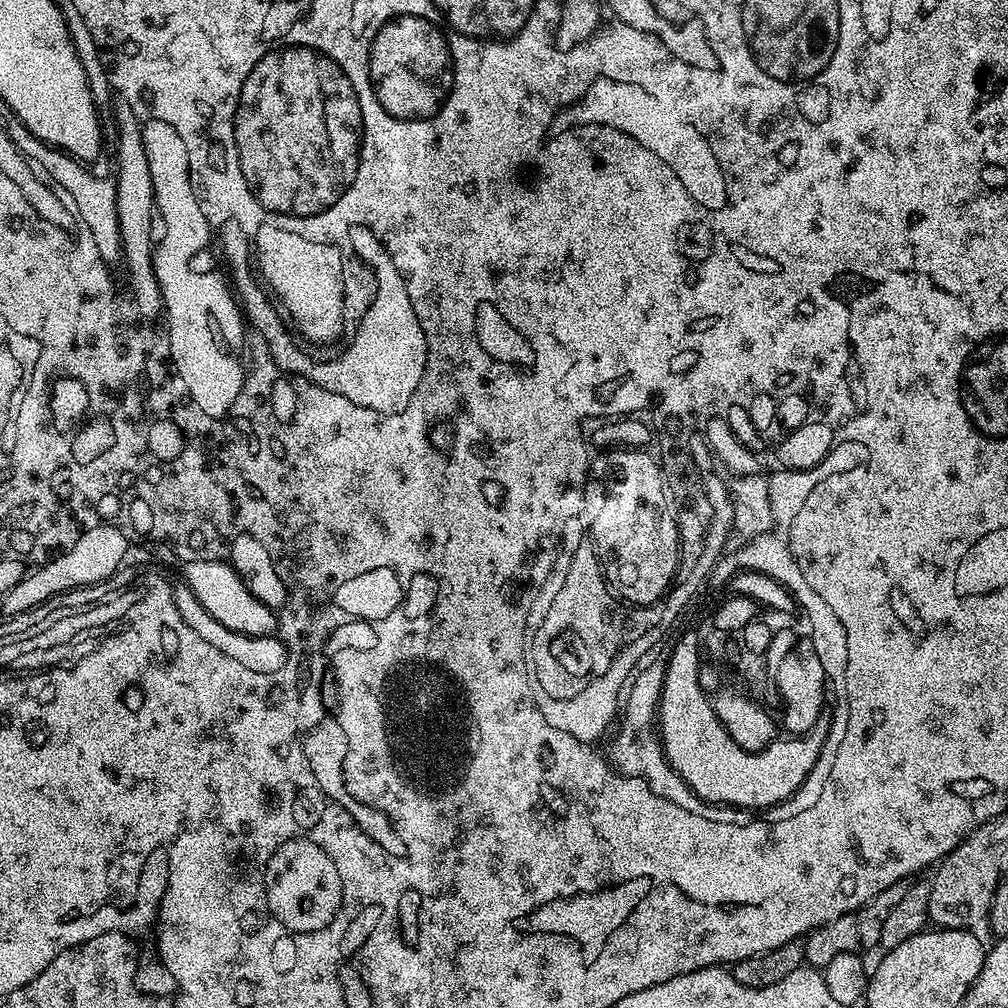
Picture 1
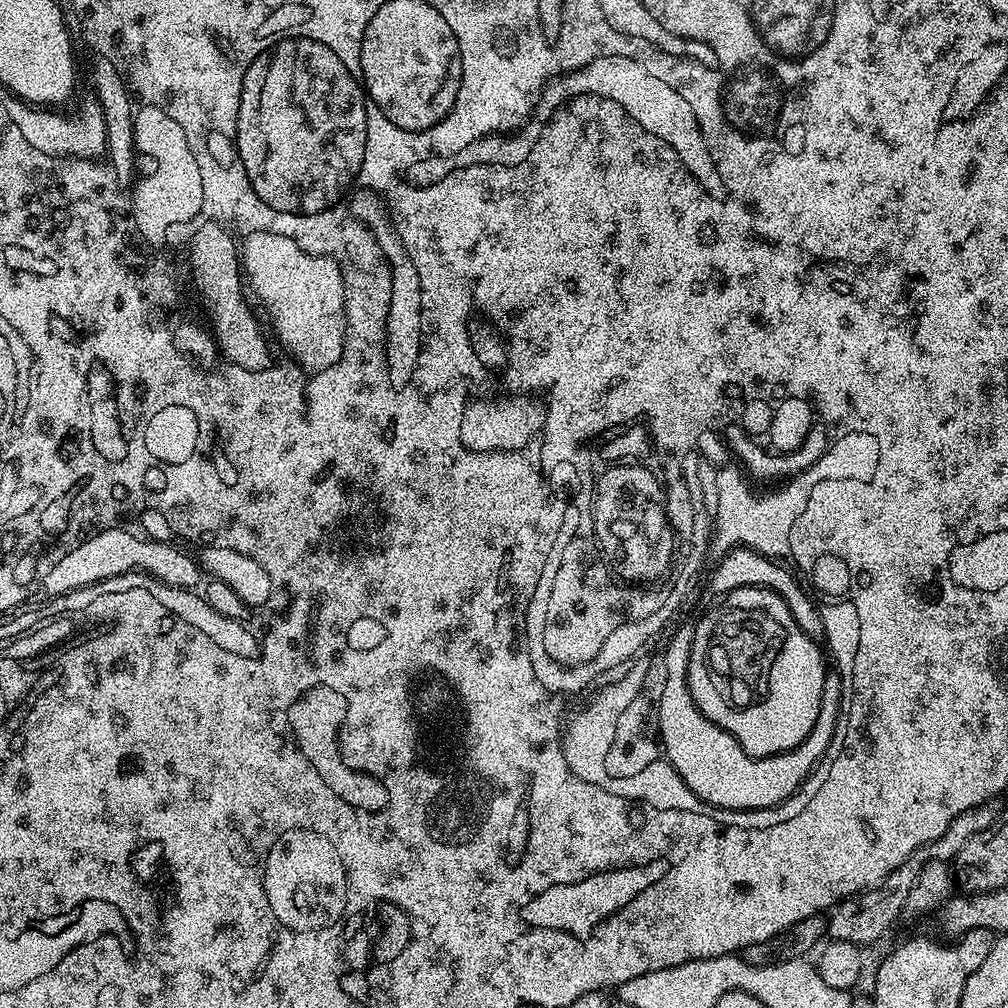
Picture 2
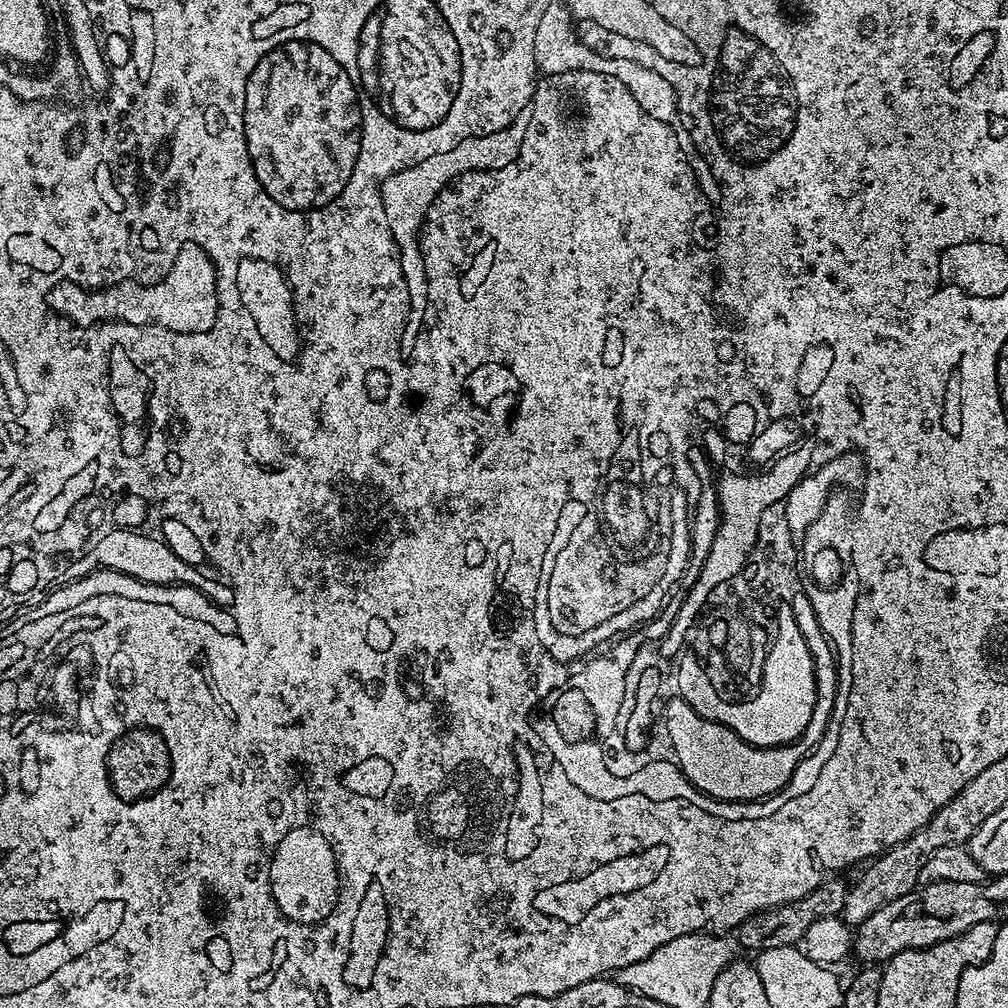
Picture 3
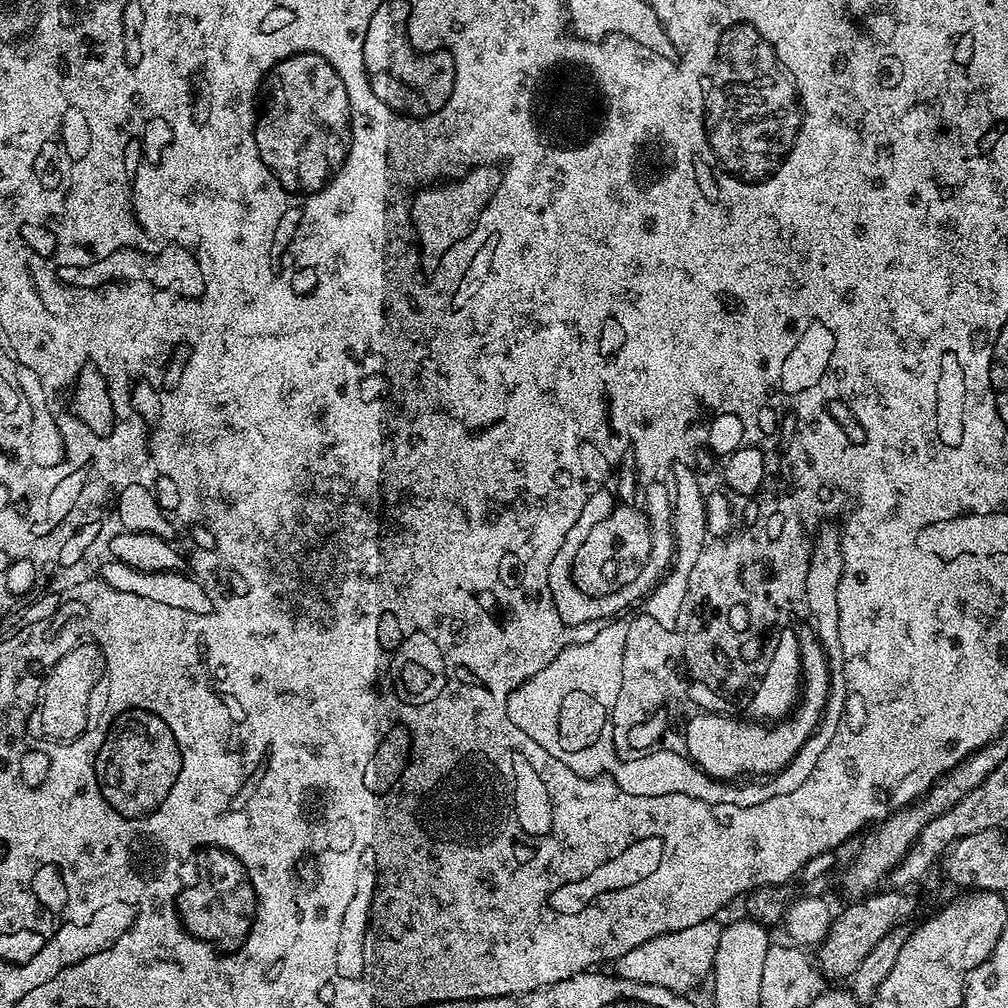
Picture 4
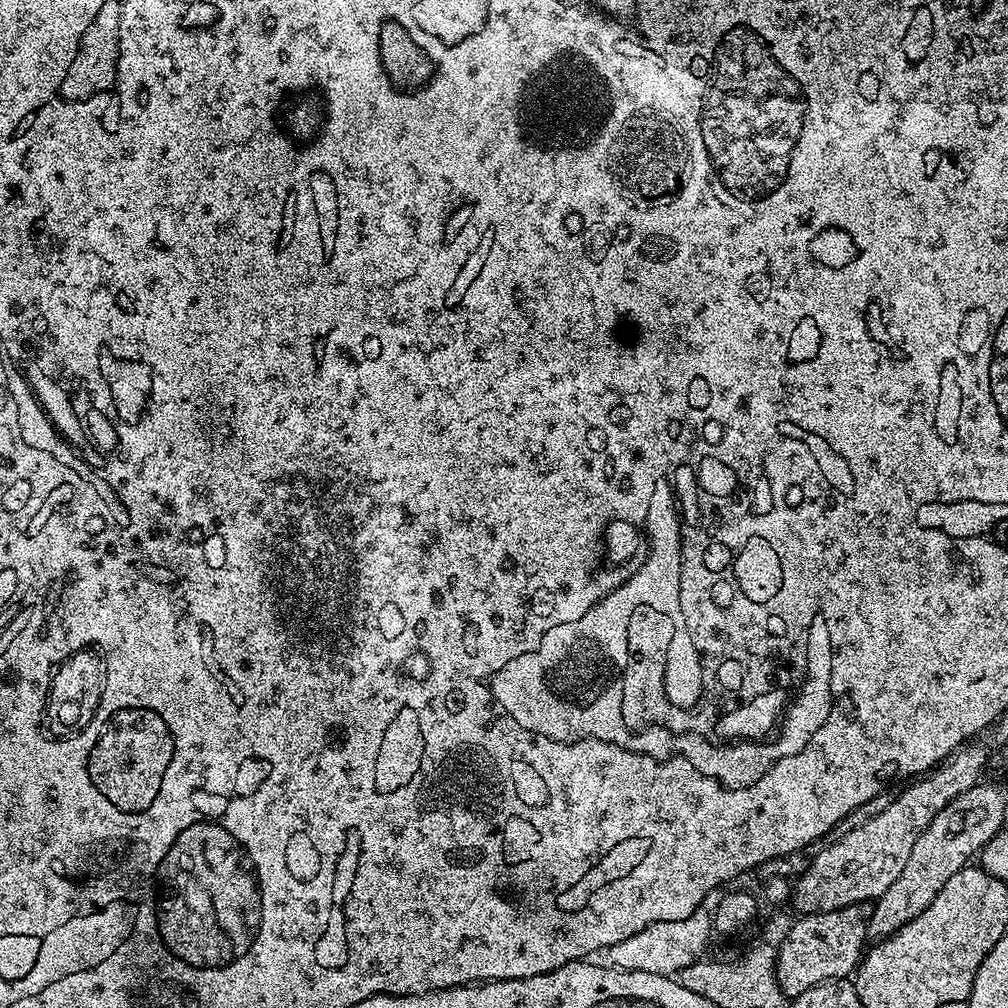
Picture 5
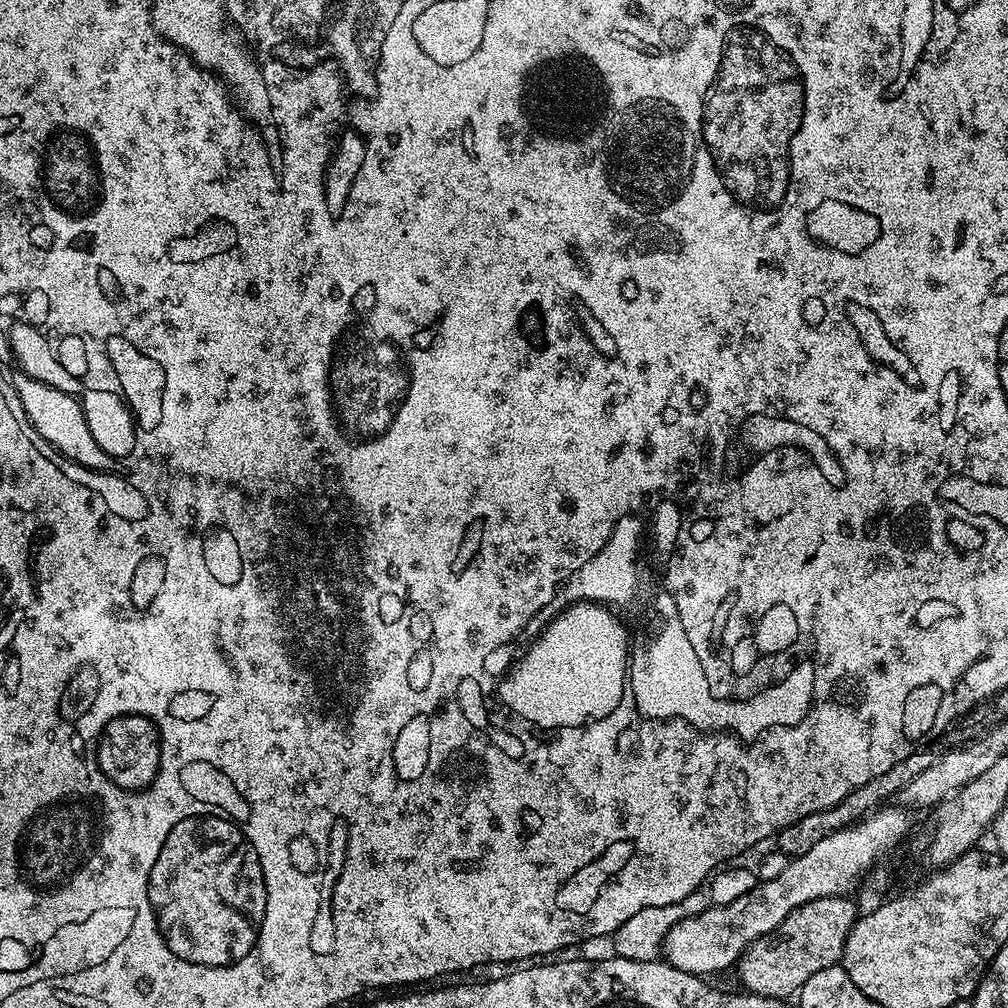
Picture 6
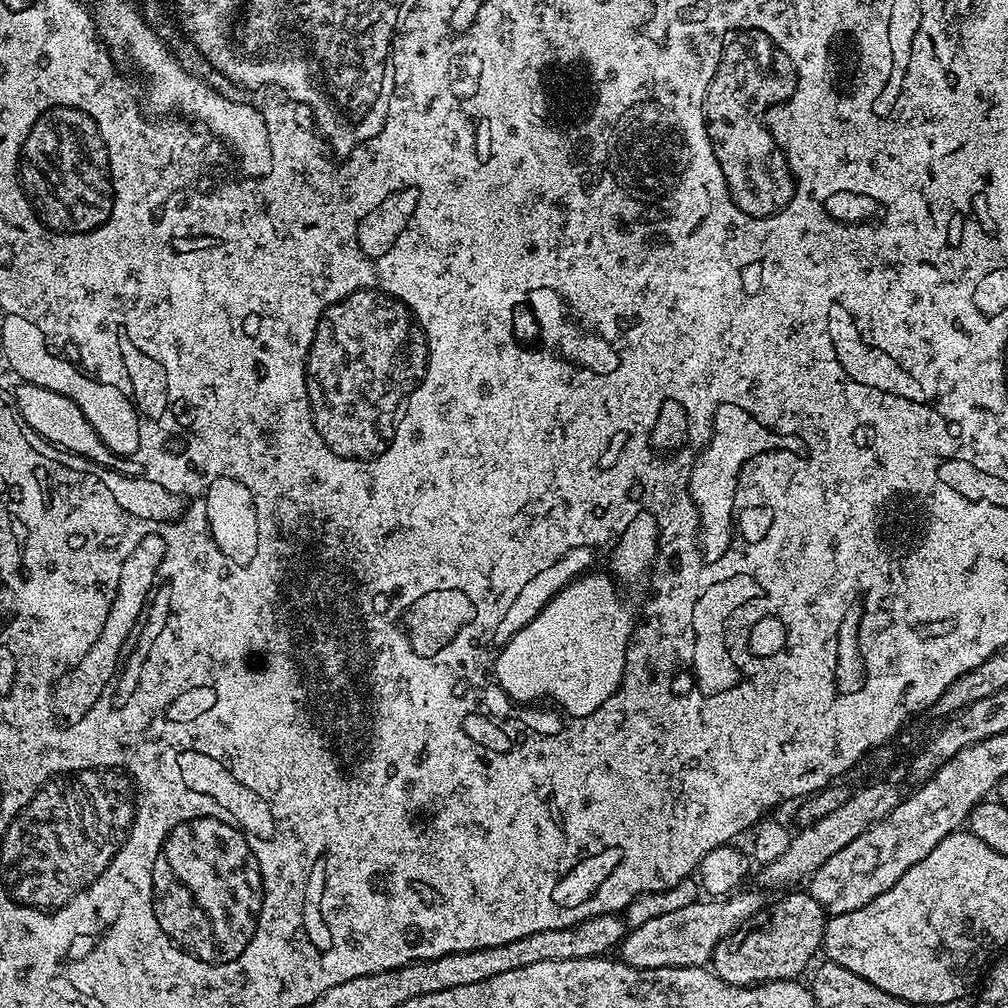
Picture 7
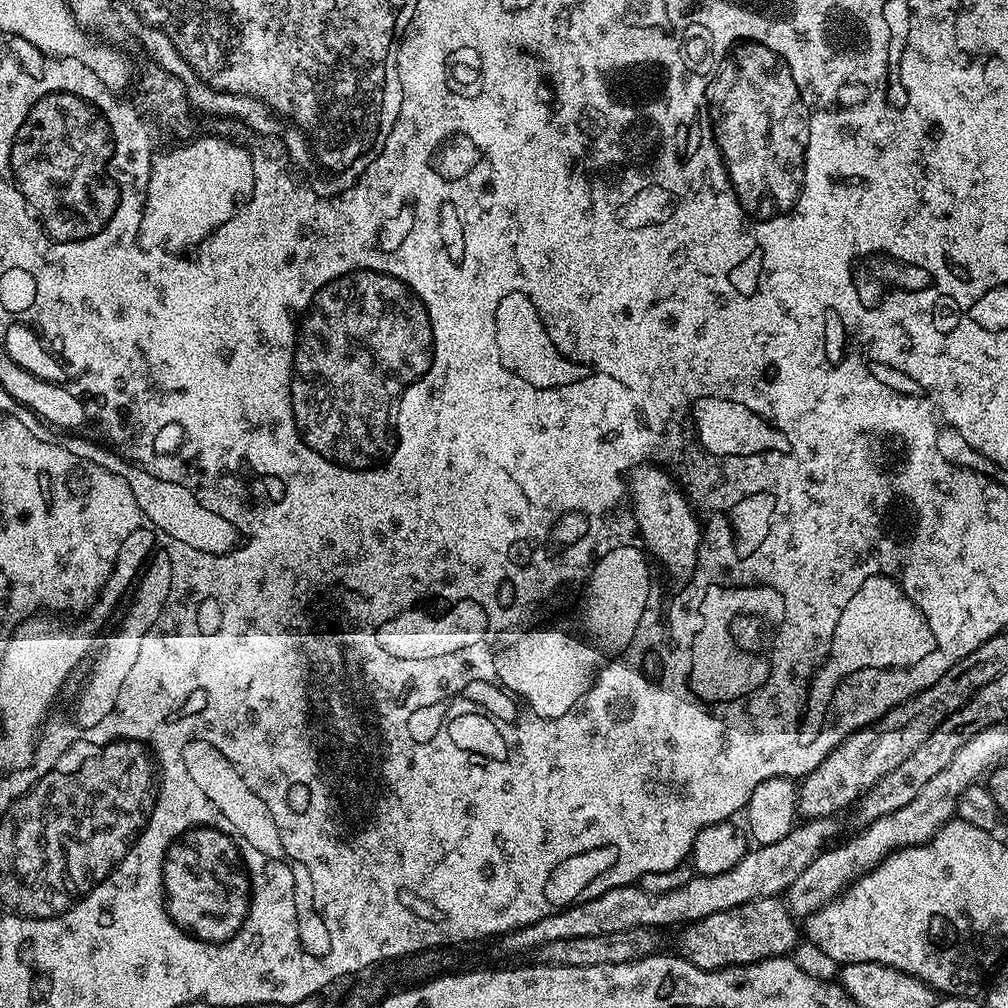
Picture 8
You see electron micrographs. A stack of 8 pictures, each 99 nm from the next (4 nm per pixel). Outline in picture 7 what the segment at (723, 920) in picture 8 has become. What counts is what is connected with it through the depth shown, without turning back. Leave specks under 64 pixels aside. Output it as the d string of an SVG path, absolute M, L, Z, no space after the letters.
M792 890L756 913L747 926L732 932L712 951L710 970L722 982L738 986L803 977L804 967L821 951L826 910L807 890Z

